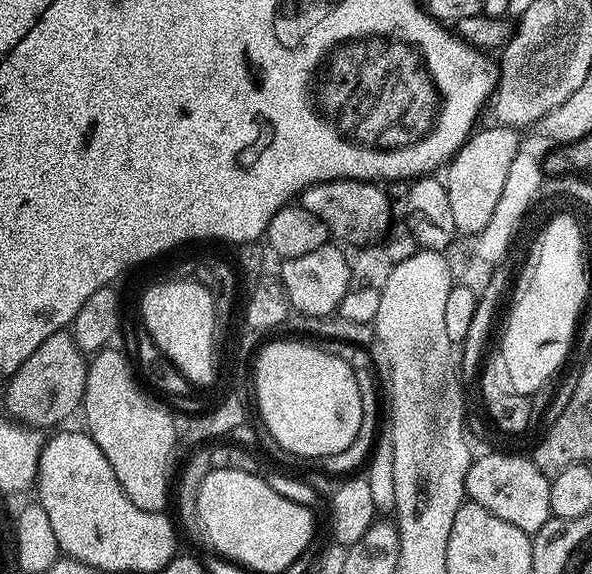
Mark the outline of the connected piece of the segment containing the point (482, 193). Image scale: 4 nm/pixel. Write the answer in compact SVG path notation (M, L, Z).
M490 124L490 127L482 128L469 136L450 159L444 172L455 228L457 233L466 235L480 235L489 225L502 196L510 165L519 152L522 137L517 129L504 125Z

